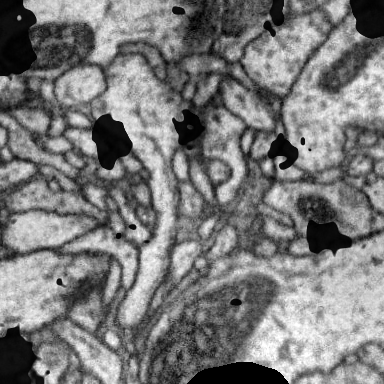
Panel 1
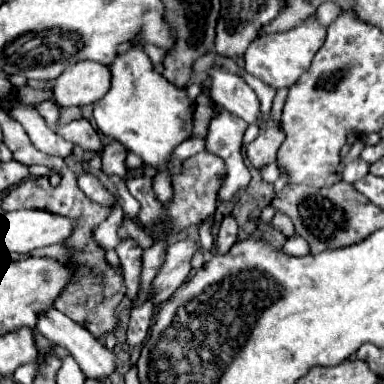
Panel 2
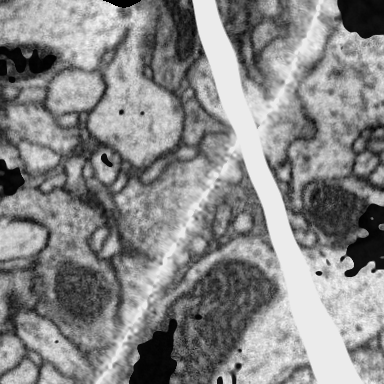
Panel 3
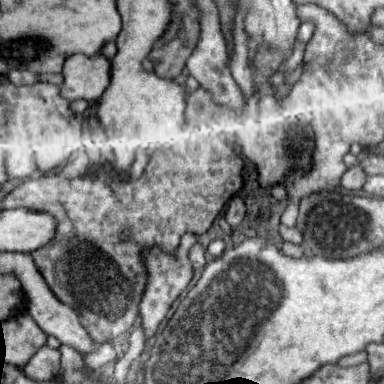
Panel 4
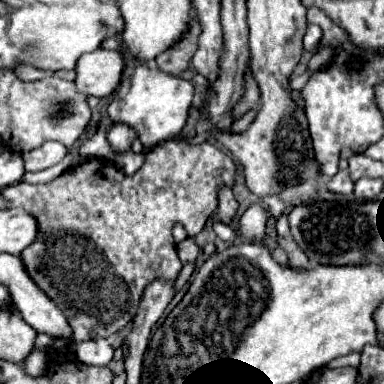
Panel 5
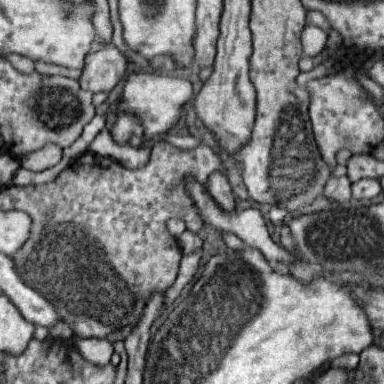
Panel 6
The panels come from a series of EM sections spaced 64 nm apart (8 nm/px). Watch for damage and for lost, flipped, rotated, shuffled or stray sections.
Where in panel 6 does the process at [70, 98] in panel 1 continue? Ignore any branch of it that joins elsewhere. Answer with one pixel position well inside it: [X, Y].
[103, 70]

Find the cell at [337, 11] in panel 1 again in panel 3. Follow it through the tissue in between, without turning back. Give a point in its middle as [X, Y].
[332, 11]

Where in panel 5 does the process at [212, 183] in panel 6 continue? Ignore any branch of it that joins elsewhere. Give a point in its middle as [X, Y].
[227, 205]

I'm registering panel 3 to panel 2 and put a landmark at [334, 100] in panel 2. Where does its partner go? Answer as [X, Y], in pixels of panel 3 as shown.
[351, 87]

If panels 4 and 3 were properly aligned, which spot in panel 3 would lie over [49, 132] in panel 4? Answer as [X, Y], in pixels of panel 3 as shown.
[43, 138]

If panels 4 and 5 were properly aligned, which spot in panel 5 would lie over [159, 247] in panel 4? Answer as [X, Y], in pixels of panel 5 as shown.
[152, 248]

